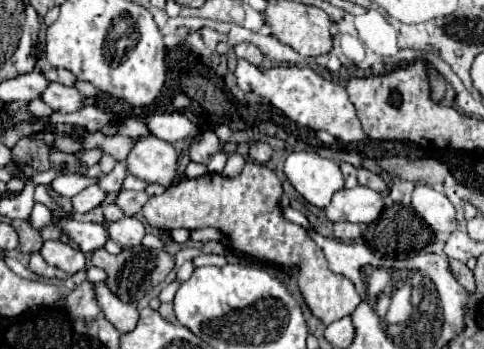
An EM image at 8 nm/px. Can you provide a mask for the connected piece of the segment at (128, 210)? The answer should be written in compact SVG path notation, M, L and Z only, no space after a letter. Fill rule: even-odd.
M121 190L121 194L117 196L117 206L125 212L125 216L135 216L137 212L141 212L141 208L145 206L145 202L149 200L147 192L133 192L133 190Z

